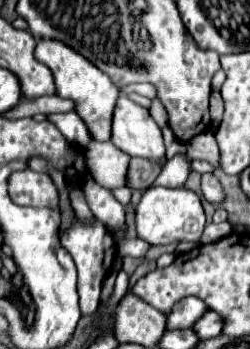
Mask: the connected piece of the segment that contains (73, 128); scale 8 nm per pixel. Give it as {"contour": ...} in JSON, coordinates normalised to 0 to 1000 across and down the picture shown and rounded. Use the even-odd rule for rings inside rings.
{"contour":[[[204,324],[188,330],[188,341],[204,341],[204,352],[220,352],[220,364],[252,375],[252,393],[268,393],[276,410],[300,410],[300,421],[340,427],[340,415],[364,404],[348,364],[308,324]]]}

